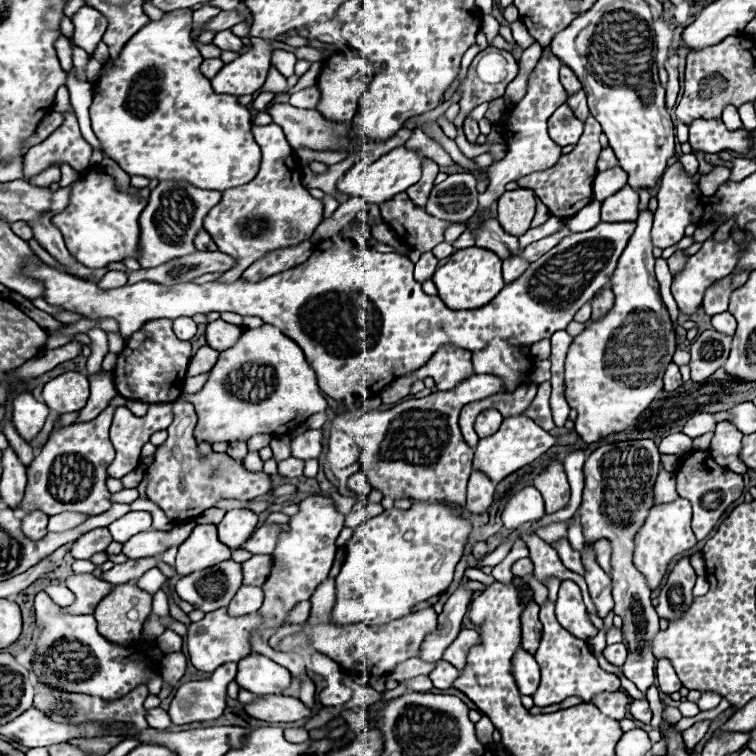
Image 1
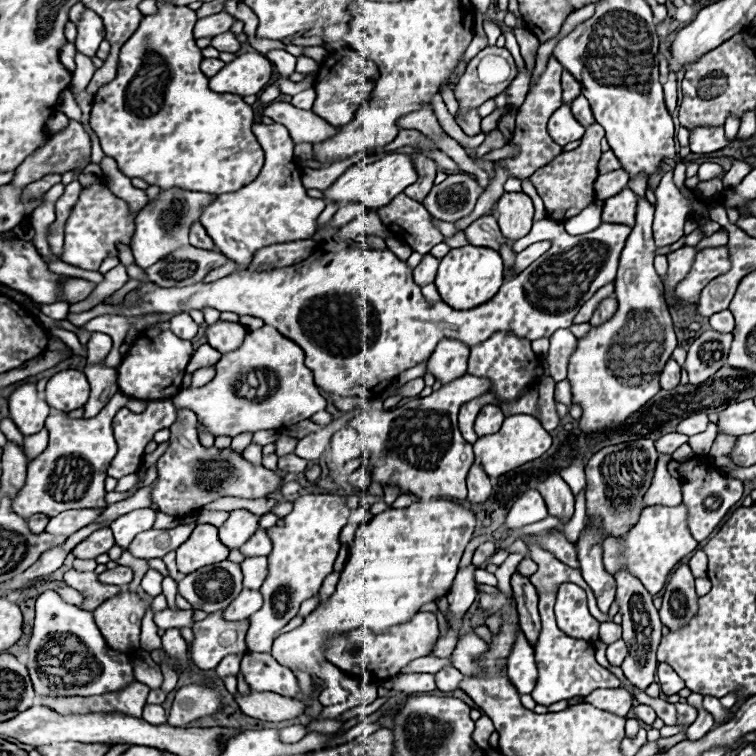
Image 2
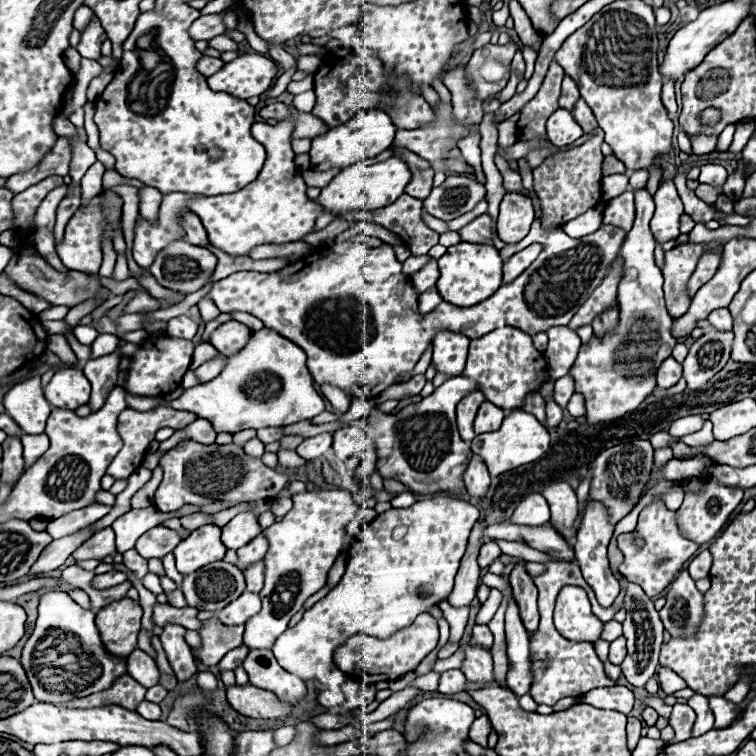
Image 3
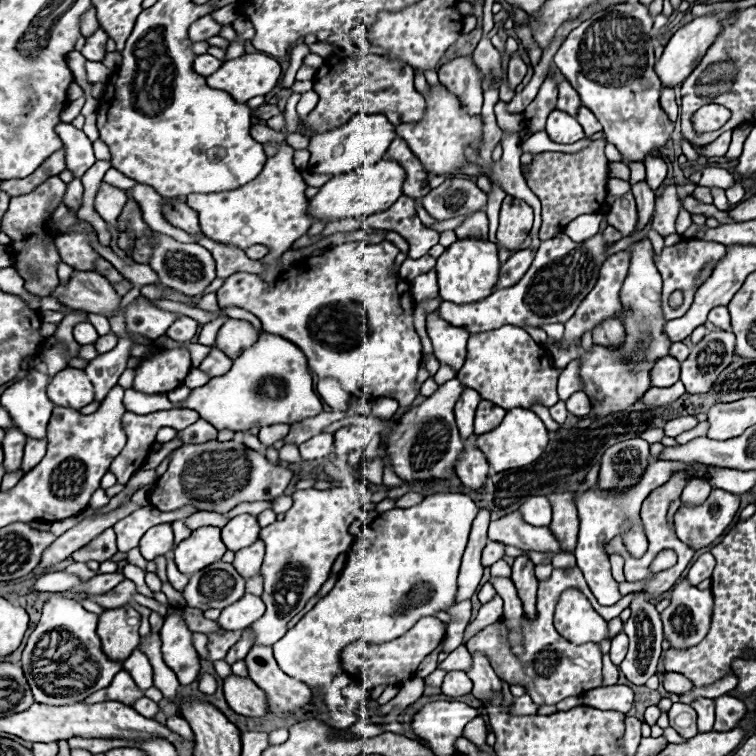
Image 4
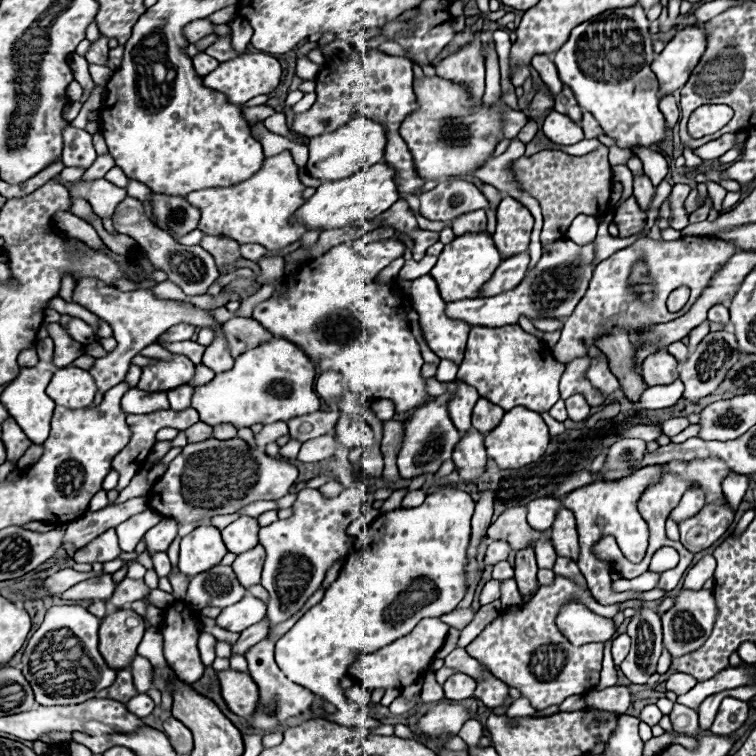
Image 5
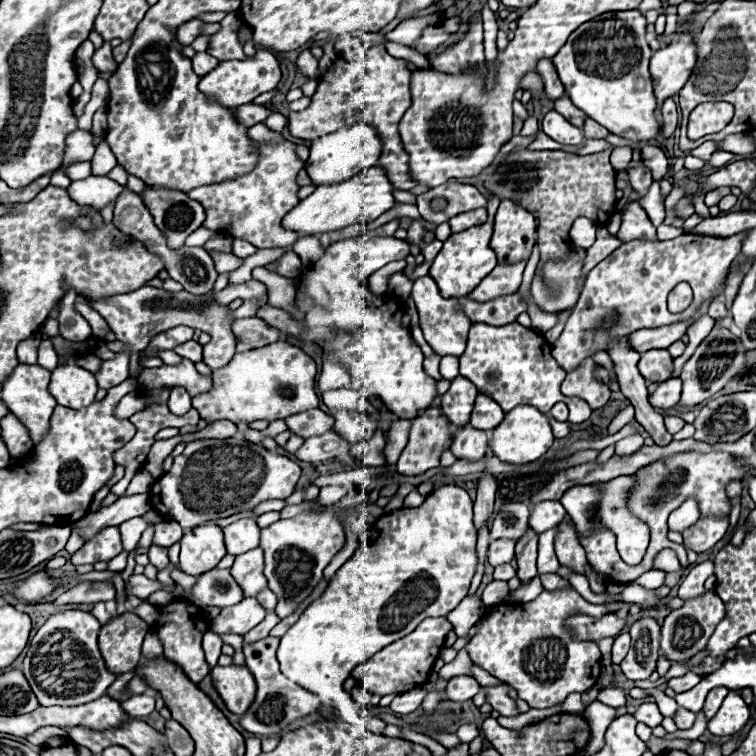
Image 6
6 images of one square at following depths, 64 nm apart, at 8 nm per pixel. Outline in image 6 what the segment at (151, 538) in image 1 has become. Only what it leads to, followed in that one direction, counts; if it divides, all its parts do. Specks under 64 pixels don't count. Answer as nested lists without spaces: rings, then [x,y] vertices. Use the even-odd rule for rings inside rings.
[[[174,520],[154,524],[152,544],[162,546],[162,548],[168,548],[168,546],[172,546],[174,542],[178,542],[180,538],[182,538],[182,528],[180,528],[180,526],[178,526]]]

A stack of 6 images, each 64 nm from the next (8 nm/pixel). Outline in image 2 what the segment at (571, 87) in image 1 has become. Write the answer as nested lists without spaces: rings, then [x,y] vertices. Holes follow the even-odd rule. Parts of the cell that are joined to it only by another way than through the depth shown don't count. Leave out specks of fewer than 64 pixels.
[[[566,70],[562,72],[562,90],[564,90],[564,96],[562,96],[564,104],[570,104],[576,96],[580,96],[580,82]]]

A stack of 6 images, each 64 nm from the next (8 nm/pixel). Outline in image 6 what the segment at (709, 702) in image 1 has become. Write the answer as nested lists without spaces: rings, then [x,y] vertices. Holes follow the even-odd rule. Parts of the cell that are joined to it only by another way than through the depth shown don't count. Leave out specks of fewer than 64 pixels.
[[[730,692],[724,698],[716,716],[708,722],[708,730],[714,736],[730,736],[734,732],[740,732],[748,722],[748,718],[750,718],[748,704],[742,700],[742,696]]]

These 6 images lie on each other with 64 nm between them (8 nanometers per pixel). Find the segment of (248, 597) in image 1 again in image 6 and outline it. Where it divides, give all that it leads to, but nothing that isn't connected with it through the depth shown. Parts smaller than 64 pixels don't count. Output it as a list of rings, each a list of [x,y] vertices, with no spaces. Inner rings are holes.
[[[244,598],[240,604],[234,604],[232,608],[224,608],[214,620],[210,630],[218,634],[240,634],[252,630],[260,620],[264,620],[266,608],[260,606],[256,598]]]

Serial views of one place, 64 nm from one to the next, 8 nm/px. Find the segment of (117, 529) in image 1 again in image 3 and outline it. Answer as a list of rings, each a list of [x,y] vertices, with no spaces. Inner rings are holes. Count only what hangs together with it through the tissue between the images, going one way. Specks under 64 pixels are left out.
[[[148,506],[148,508],[130,510],[130,512],[122,514],[122,516],[112,524],[112,530],[114,530],[116,537],[117,552],[122,554],[134,548],[136,540],[138,540],[144,532],[148,532],[148,530],[154,528],[154,526],[158,526],[162,520],[182,518],[184,514],[192,514],[192,512],[198,512],[198,510],[200,510],[200,508],[196,508],[196,506],[186,506],[186,508],[182,508],[182,512],[160,512],[158,508]]]

